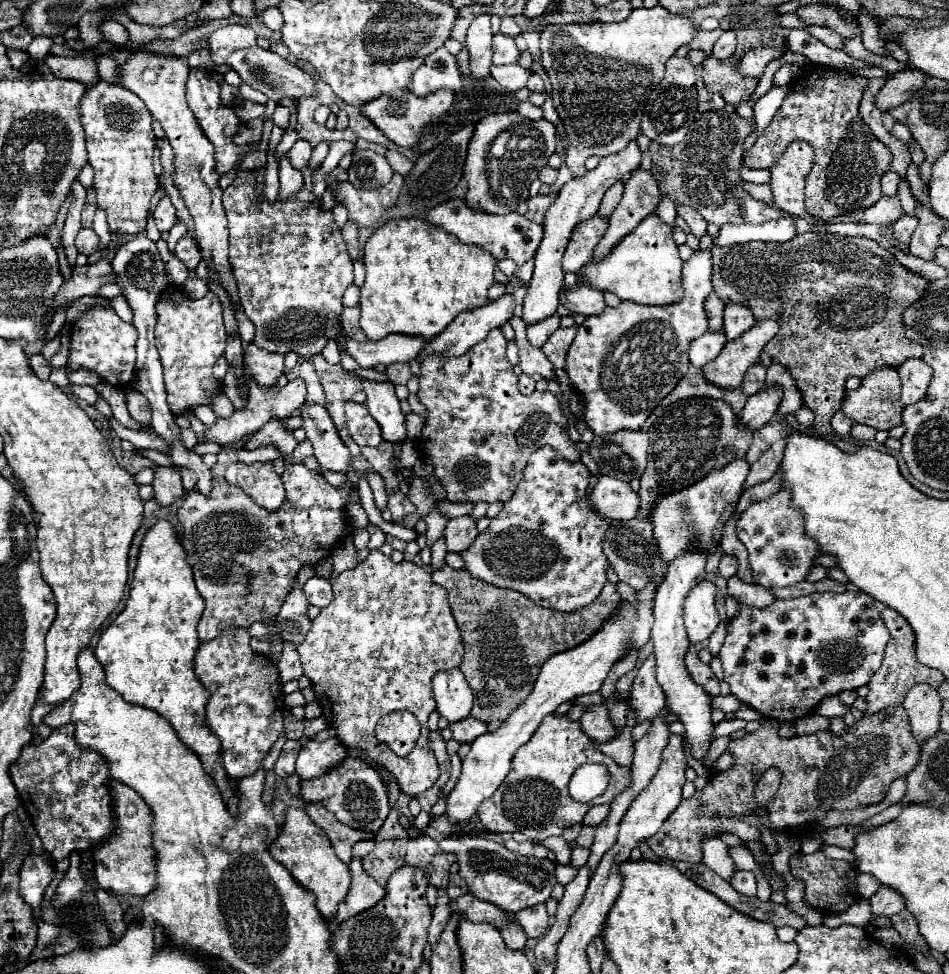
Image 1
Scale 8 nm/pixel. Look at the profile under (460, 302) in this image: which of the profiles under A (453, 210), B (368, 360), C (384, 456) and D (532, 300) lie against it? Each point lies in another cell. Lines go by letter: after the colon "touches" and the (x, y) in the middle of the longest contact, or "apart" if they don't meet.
A: touches (460, 240)
B: touches (400, 334)
C: apart
D: apart

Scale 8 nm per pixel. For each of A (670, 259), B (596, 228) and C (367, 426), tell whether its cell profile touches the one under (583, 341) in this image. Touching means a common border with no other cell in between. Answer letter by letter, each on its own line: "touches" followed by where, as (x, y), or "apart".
A: touches (665, 304)
B: apart
C: apart

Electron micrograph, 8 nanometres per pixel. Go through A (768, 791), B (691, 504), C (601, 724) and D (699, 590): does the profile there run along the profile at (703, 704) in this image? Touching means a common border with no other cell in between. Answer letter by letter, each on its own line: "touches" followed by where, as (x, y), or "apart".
A: apart
B: touches (689, 549)
C: apart
D: touches (683, 610)

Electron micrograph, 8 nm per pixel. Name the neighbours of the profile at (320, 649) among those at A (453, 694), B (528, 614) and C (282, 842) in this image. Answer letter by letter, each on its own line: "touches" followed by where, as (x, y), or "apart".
A: touches (432, 687)
B: touches (452, 615)
C: apart

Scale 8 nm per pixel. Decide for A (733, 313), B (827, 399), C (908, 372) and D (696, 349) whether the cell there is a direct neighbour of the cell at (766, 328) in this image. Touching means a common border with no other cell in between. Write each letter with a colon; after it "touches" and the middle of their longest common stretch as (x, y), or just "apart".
A: touches (743, 334)
B: touches (774, 335)
C: apart
D: touches (716, 357)

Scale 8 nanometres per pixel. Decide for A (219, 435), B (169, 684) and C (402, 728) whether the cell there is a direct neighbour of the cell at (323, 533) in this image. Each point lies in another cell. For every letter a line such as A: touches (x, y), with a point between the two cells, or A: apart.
A: touches (265, 424)
B: touches (194, 584)
C: apart

